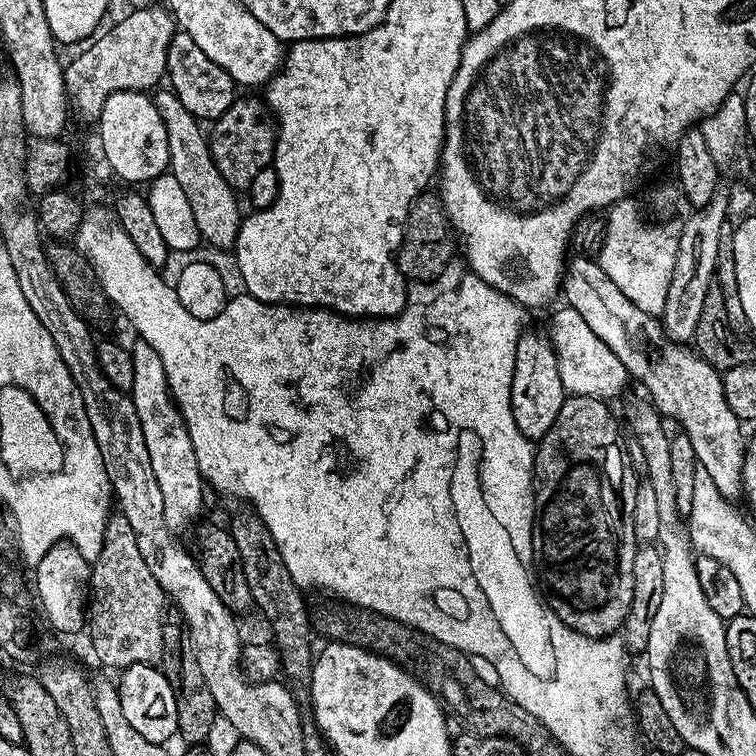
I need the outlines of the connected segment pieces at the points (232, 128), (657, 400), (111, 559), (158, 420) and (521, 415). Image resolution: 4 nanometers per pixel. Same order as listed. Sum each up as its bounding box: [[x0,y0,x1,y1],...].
[[210,95,278,190],[562,254,746,501],[86,514,166,670],[130,339,206,534],[510,331,565,442]]

